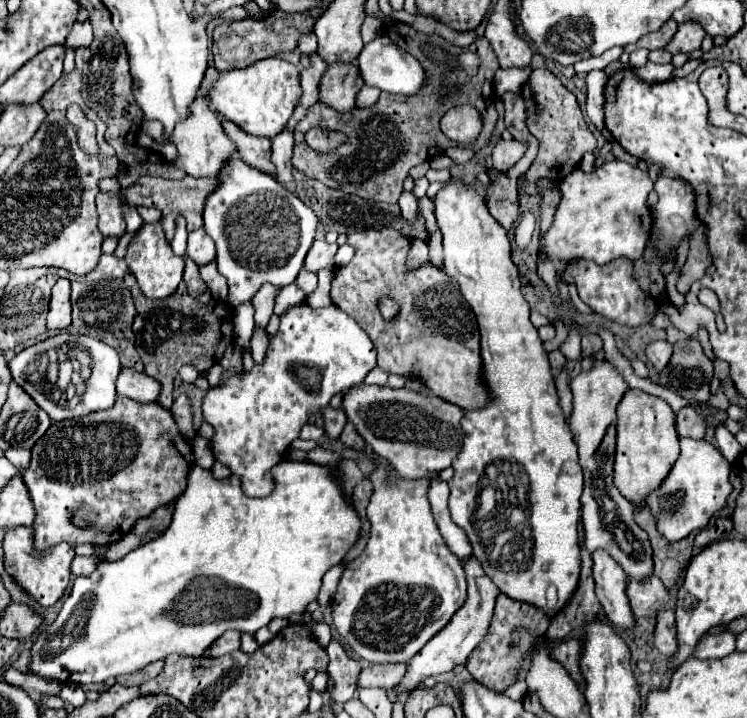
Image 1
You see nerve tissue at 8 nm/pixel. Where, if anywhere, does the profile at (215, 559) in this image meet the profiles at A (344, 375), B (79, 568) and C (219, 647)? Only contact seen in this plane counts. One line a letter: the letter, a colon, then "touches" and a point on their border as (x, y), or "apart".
A: touches (272, 482)
B: touches (91, 572)
C: touches (223, 633)

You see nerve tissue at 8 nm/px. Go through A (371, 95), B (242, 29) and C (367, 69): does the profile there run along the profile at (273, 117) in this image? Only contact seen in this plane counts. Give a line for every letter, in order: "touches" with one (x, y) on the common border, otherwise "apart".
A: apart
B: touches (250, 63)
C: apart

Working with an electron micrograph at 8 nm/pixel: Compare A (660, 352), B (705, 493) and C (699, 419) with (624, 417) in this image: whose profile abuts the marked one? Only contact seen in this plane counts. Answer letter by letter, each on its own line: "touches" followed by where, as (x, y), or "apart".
A: apart
B: touches (667, 472)
C: touches (676, 427)

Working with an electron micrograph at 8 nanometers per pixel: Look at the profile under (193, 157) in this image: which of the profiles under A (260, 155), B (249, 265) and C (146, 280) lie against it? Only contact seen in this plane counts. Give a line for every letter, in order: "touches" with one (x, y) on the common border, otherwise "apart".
A: touches (225, 134)
B: touches (223, 163)
C: apart

